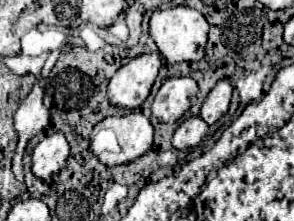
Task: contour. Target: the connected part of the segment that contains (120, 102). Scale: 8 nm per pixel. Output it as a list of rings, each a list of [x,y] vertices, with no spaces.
[[[148,53],[132,59],[116,71],[108,83],[108,99],[124,109],[138,109],[150,95],[150,89],[160,71],[160,55]]]

